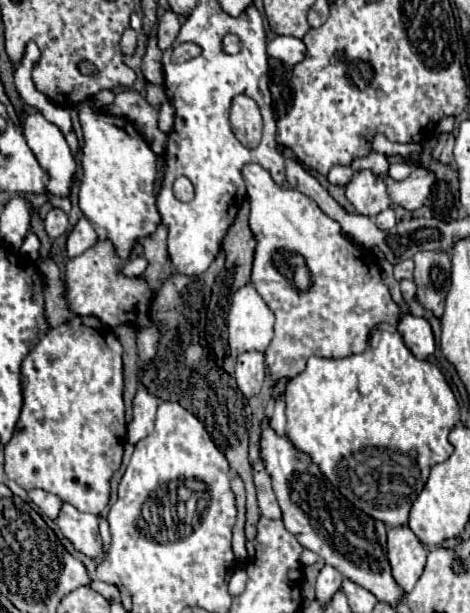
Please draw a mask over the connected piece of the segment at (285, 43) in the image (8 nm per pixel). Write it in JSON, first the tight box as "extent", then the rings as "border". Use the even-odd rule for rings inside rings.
{"extent":[267,36,307,66],"border":[[[277,36],[275,40],[271,40],[267,44],[267,54],[285,62],[285,64],[289,64],[289,66],[295,66],[305,58],[307,48],[305,48],[303,40],[299,40],[299,38]]]}

